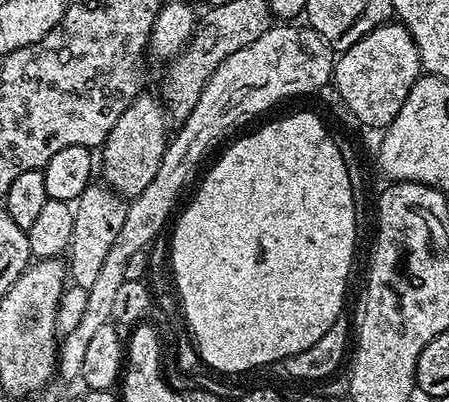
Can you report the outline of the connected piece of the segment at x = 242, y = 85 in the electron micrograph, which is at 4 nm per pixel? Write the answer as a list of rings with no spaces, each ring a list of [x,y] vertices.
[[[287,22],[271,27],[265,34],[261,34],[261,38],[257,38],[257,42],[241,46],[237,54],[229,54],[229,58],[225,58],[225,62],[221,62],[221,66],[213,70],[209,82],[201,90],[197,106],[182,121],[178,127],[179,133],[176,136],[174,133],[168,139],[161,166],[157,166],[157,178],[153,178],[153,182],[149,182],[149,186],[145,186],[145,190],[141,190],[141,194],[137,194],[128,203],[121,234],[117,234],[117,242],[113,242],[113,247],[101,266],[101,274],[97,274],[93,286],[86,288],[85,314],[81,316],[81,322],[66,329],[67,337],[62,337],[57,354],[57,372],[60,377],[76,381],[80,379],[85,350],[90,340],[100,326],[112,323],[113,301],[121,291],[121,282],[127,280],[125,265],[129,262],[129,257],[136,250],[152,247],[155,235],[166,226],[167,219],[168,224],[172,219],[176,211],[175,203],[178,202],[183,187],[190,182],[191,175],[198,170],[199,163],[215,147],[218,149],[228,139],[226,136],[234,128],[241,127],[246,120],[269,111],[274,104],[279,104],[290,96],[307,96],[310,92],[315,92],[326,84],[328,87],[332,83],[336,53],[311,27],[291,27],[295,26]]]

